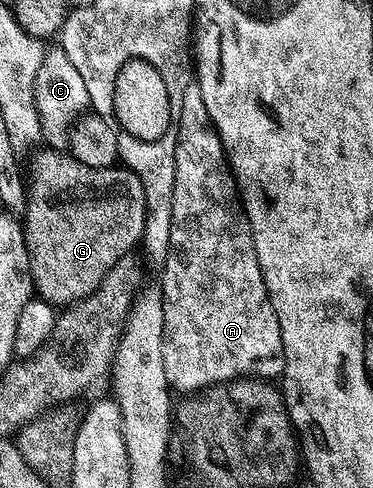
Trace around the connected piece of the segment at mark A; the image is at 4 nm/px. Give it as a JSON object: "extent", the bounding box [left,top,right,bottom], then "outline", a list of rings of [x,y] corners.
{"extent":[159,88,285,391],"outline":[[[183,88],[183,108],[179,108],[179,130],[177,141],[181,150],[175,148],[175,200],[171,200],[171,244],[169,255],[163,269],[160,271],[159,285],[163,296],[163,368],[167,372],[167,380],[174,391],[201,390],[224,384],[246,376],[258,380],[273,380],[283,372],[285,357],[283,356],[283,336],[279,332],[279,320],[275,316],[275,308],[271,308],[271,300],[267,296],[267,288],[263,284],[263,272],[259,268],[259,260],[253,243],[251,224],[241,206],[241,196],[237,189],[237,179],[233,177],[233,170],[229,166],[229,159],[225,156],[225,149],[221,143],[221,136],[213,129],[213,122],[207,112],[207,104],[203,104],[203,92]]]}

